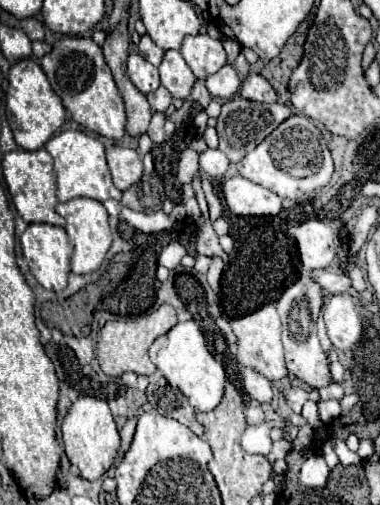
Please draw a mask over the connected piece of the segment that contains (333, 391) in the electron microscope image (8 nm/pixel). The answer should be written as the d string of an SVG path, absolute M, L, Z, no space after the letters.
M330 382L328 386L324 386L324 388L320 390L320 400L330 400L330 398L342 400L342 396L344 396L344 390L342 390L342 386L336 384L336 382Z

